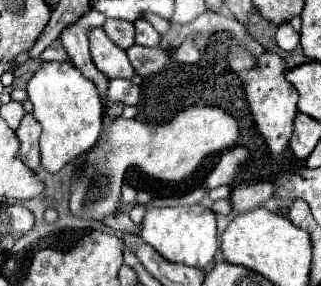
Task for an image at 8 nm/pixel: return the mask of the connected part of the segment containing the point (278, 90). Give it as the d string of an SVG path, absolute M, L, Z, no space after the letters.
M265 51L263 55L255 57L255 69L249 69L245 73L245 95L249 101L249 109L273 157L279 157L283 149L289 145L289 139L293 133L293 119L297 115L299 95L295 93L295 87L285 79L285 75L287 75L285 61L273 51Z

